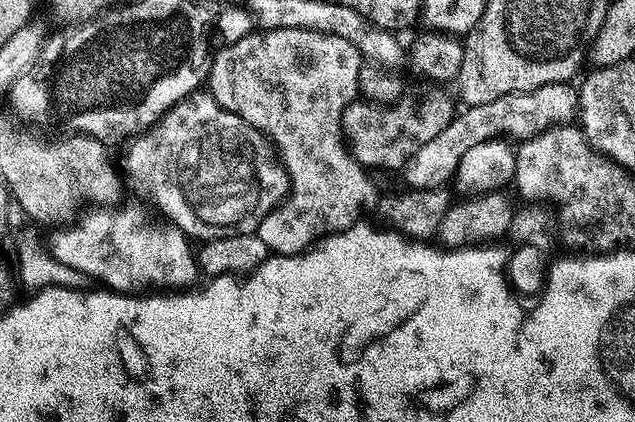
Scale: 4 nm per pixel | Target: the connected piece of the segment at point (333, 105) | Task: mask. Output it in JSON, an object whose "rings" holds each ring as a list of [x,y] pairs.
{"rings":[[[303,28],[251,32],[243,40],[222,47],[209,63],[208,93],[222,110],[239,115],[261,131],[279,151],[281,165],[289,173],[289,193],[259,224],[256,232],[259,240],[273,254],[304,254],[322,239],[358,225],[362,221],[361,213],[372,211],[379,197],[366,167],[357,163],[341,132],[341,113],[359,94],[357,74],[363,65],[359,51],[339,36]]]}

